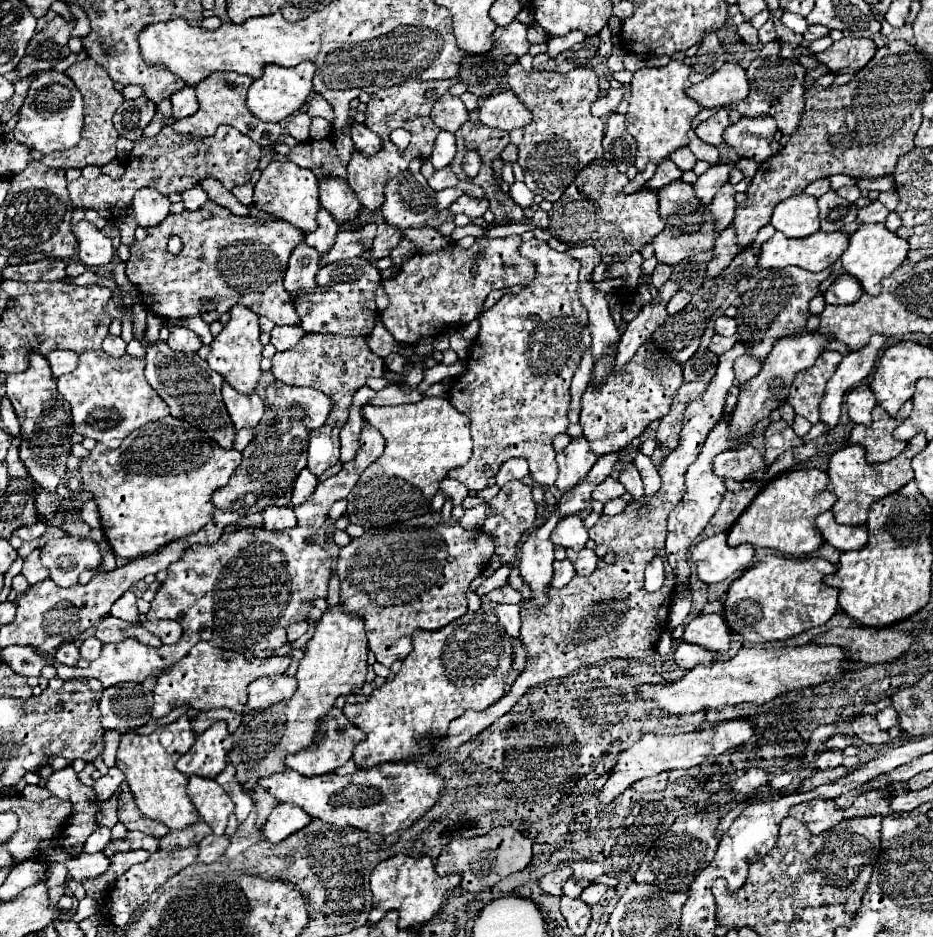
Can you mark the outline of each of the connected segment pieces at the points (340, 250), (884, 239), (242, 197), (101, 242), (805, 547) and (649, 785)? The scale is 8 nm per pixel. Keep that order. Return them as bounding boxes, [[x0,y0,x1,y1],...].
[[320,223,376,265],[840,223,908,295],[232,183,252,205],[74,221,112,269],[728,469,836,555],[632,773,668,793]]

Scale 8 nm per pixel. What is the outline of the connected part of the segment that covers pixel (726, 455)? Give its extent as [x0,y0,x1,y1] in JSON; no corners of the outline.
[714,445,766,481]

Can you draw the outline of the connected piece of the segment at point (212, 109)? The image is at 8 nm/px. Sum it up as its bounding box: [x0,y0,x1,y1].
[172,71,282,147]

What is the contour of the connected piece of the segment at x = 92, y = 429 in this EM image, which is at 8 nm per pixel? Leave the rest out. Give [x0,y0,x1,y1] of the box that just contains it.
[58,349,170,449]

